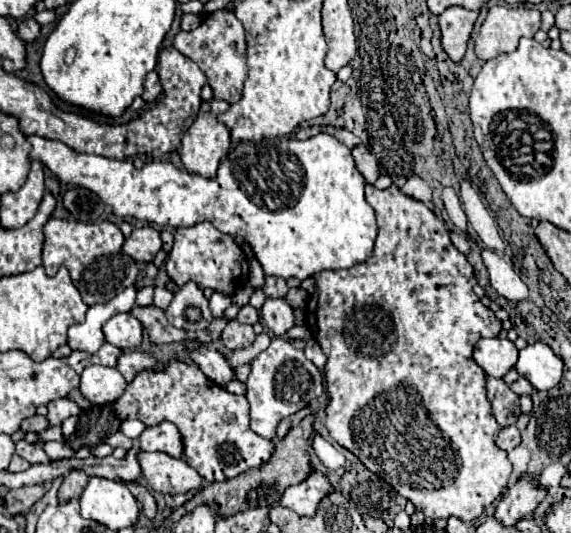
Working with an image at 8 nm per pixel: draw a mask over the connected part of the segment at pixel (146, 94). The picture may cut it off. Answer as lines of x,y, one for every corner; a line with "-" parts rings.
151,71
149,75
147,75
147,79
145,79
145,91
143,91
143,99
147,101
147,103
153,103
159,95
161,95
161,83
159,83
159,75
155,73
155,71

